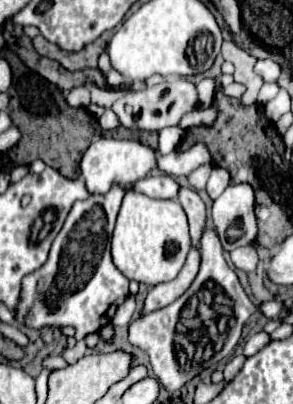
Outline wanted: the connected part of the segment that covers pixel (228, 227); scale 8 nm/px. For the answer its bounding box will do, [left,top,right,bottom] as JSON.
[213,184,257,252]

